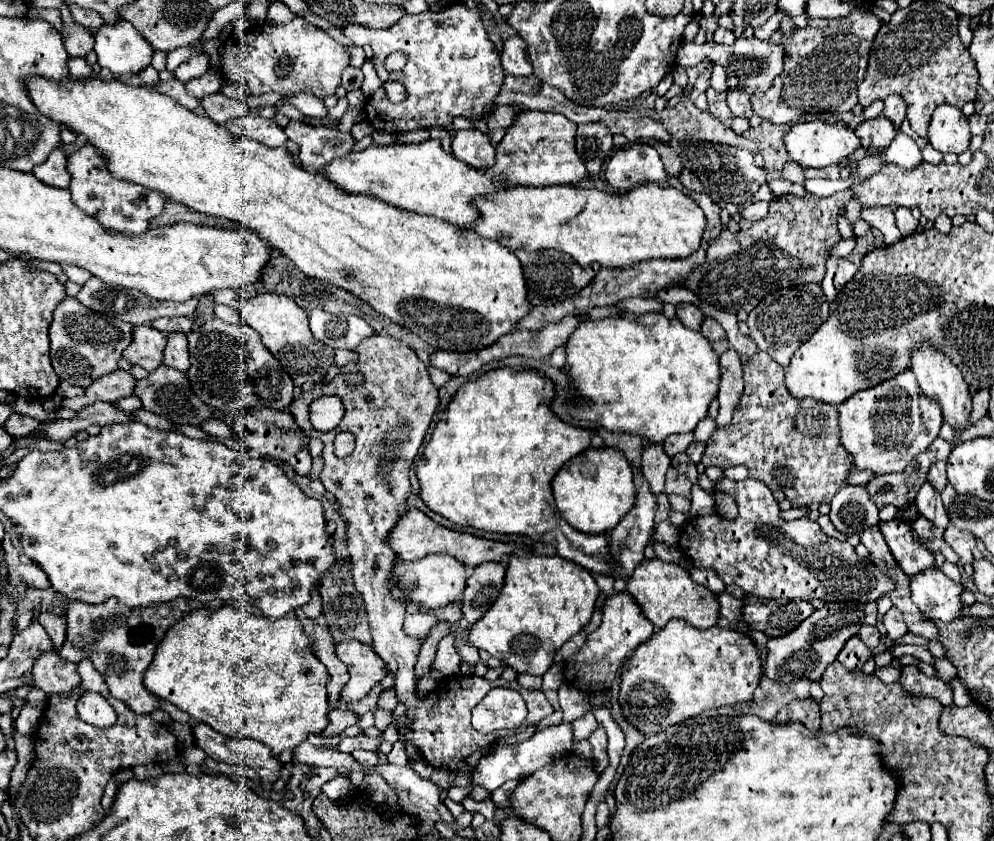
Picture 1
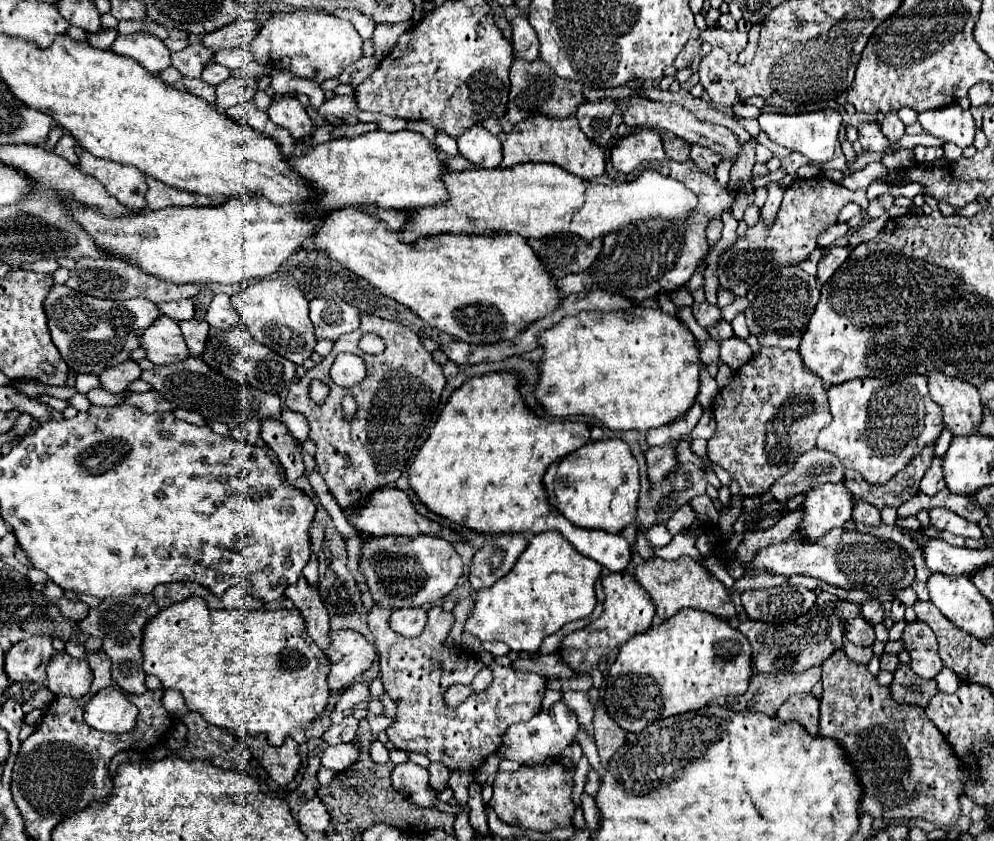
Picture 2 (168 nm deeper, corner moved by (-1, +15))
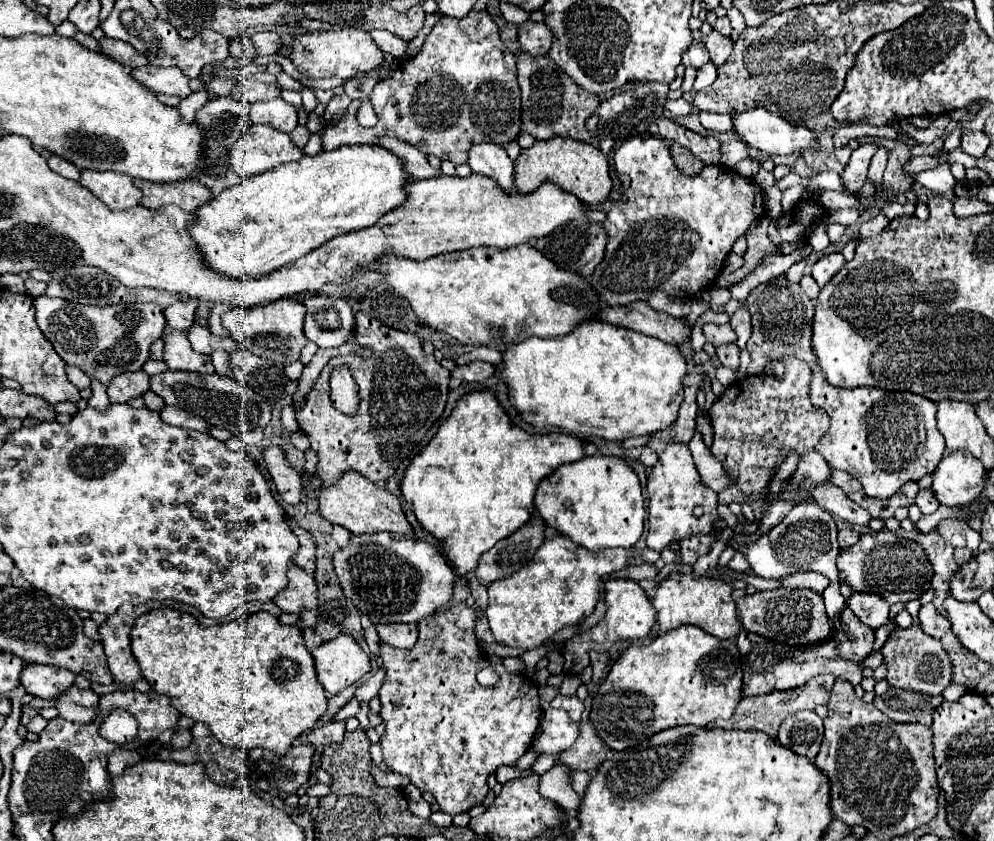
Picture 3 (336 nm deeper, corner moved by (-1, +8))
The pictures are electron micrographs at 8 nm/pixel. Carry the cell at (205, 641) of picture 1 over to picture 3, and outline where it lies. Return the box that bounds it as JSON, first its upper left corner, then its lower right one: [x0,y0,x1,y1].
[131,606,371,756]

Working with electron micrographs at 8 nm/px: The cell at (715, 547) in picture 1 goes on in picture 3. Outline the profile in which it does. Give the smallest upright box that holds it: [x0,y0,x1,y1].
[837,530,933,604]

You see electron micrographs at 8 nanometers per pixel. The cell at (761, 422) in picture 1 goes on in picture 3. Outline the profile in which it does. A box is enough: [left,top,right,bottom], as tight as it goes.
[709,356,829,498]

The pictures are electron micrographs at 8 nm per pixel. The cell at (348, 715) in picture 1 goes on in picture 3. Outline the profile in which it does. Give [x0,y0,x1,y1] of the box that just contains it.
[355,668,385,702]

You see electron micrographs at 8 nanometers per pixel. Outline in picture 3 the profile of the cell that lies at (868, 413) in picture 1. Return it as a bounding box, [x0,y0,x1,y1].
[809,370,945,498]

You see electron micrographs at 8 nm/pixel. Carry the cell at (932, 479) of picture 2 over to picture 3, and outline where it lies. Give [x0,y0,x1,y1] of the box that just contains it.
[915,490,939,514]

